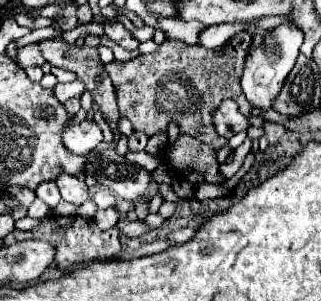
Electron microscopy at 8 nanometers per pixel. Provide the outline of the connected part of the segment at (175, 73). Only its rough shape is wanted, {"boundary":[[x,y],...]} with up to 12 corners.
{"boundary":[[251,35],[217,49],[167,39],[105,65],[121,117],[149,137],[171,121],[207,143]]}

